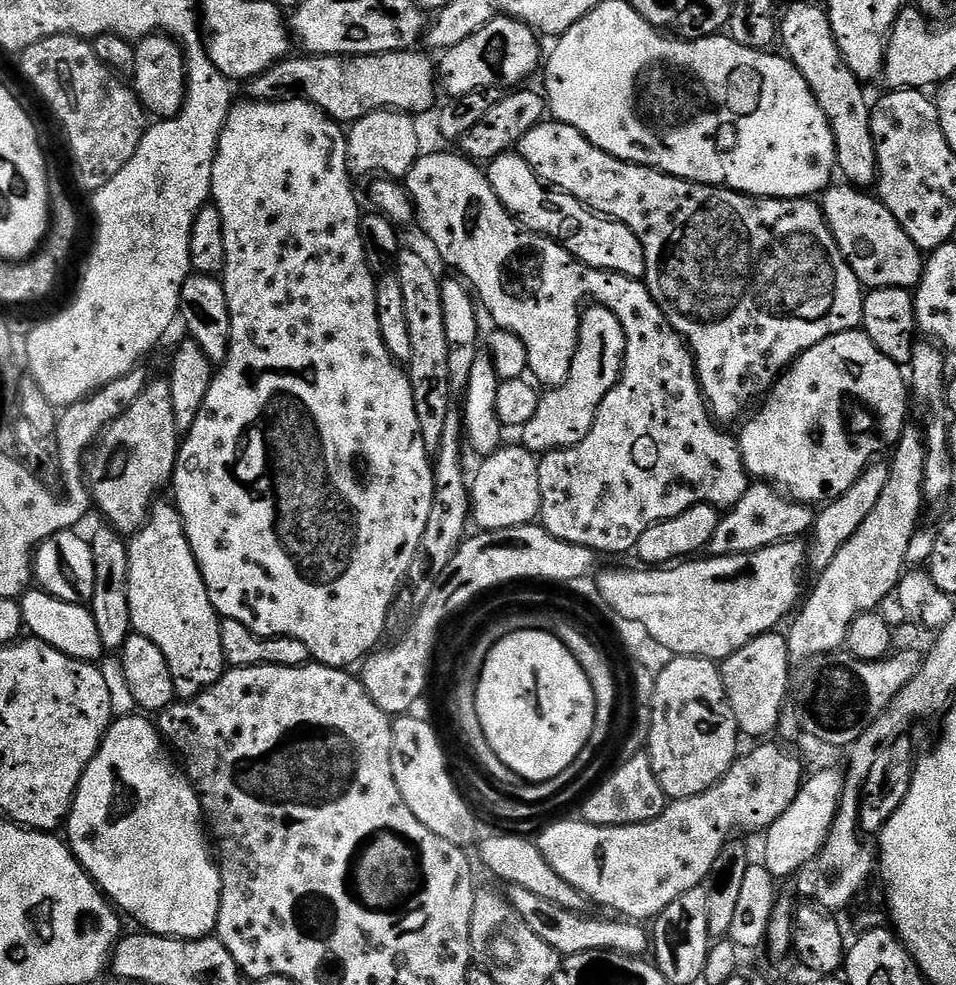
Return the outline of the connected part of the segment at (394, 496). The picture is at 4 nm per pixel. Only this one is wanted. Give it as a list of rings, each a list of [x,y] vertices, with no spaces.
[[[244,98],[244,101],[233,103],[220,141],[216,147],[214,170],[212,171],[212,195],[214,207],[218,214],[222,214],[222,230],[224,231],[224,245],[226,246],[226,262],[222,279],[226,290],[226,302],[230,306],[230,350],[223,364],[213,375],[210,390],[206,390],[206,402],[202,402],[202,410],[198,410],[198,418],[190,428],[180,445],[180,453],[176,455],[176,473],[172,475],[170,488],[176,491],[174,503],[184,519],[186,538],[190,542],[190,550],[200,567],[202,578],[206,582],[206,590],[210,594],[210,602],[217,612],[226,620],[242,622],[246,630],[256,636],[287,636],[290,640],[302,642],[306,646],[309,657],[317,664],[324,664],[328,668],[351,669],[351,664],[359,665],[377,647],[380,635],[385,635],[388,627],[388,611],[392,609],[392,598],[400,590],[404,582],[406,570],[410,570],[410,562],[414,558],[414,550],[418,550],[418,542],[422,542],[422,534],[426,530],[426,521],[430,518],[430,506],[434,502],[434,474],[430,463],[429,449],[420,443],[418,430],[418,414],[414,410],[414,390],[408,381],[407,371],[386,350],[386,342],[382,342],[382,334],[378,326],[378,310],[376,309],[376,282],[372,265],[368,262],[368,255],[362,242],[360,233],[360,218],[362,209],[356,201],[356,192],[352,189],[353,177],[348,166],[348,138],[345,129],[337,121],[328,116],[319,108],[305,100],[254,100]]]

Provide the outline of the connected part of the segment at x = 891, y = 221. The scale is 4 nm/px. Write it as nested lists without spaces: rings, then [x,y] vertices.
[[[829,186],[824,189],[818,200],[820,211],[823,212],[824,220],[832,231],[832,237],[836,239],[838,250],[844,255],[850,270],[854,270],[854,274],[860,279],[861,285],[868,290],[873,288],[915,289],[924,273],[925,253],[921,252],[918,246],[914,246],[914,242],[910,242],[910,234],[906,234],[906,230],[898,226],[894,214],[890,214],[890,210],[886,210],[886,206],[875,195],[855,186],[836,187]]]

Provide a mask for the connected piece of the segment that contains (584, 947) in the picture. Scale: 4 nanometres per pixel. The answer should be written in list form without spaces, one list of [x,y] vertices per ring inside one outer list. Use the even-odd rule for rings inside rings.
[[[513,884],[507,885],[506,895],[510,906],[522,914],[530,930],[534,930],[534,934],[538,934],[538,938],[542,938],[542,942],[560,953],[561,957],[583,952],[623,952],[625,956],[643,957],[649,951],[649,933],[645,929],[643,932],[639,923],[624,918],[595,920],[592,916],[554,906],[554,902],[546,902],[546,898],[538,898],[538,894],[530,894],[530,890],[522,890],[522,886]]]

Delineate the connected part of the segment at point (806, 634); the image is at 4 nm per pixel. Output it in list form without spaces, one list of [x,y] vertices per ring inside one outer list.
[[[905,427],[898,438],[895,447],[891,449],[890,463],[888,464],[888,477],[886,478],[886,488],[882,490],[882,496],[878,498],[878,506],[870,510],[870,518],[858,526],[858,530],[834,554],[834,562],[826,566],[819,573],[816,585],[807,593],[806,599],[799,605],[798,611],[791,617],[786,628],[788,638],[788,657],[793,665],[798,665],[804,660],[809,660],[815,656],[821,656],[827,652],[835,652],[845,647],[848,639],[848,630],[858,617],[866,612],[876,612],[879,604],[887,596],[891,597],[896,591],[897,584],[900,583],[902,573],[905,571],[906,550],[911,538],[917,532],[920,523],[920,506],[924,504],[924,432],[921,429]]]

